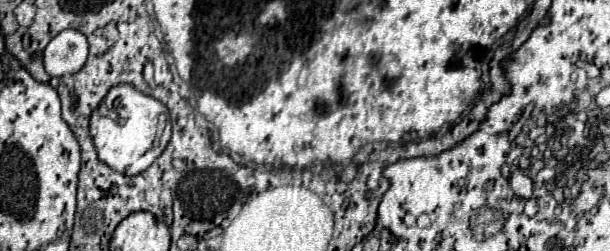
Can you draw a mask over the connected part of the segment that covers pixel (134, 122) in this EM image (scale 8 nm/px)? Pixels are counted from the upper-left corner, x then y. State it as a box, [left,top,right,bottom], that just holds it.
[90,83,170,175]

